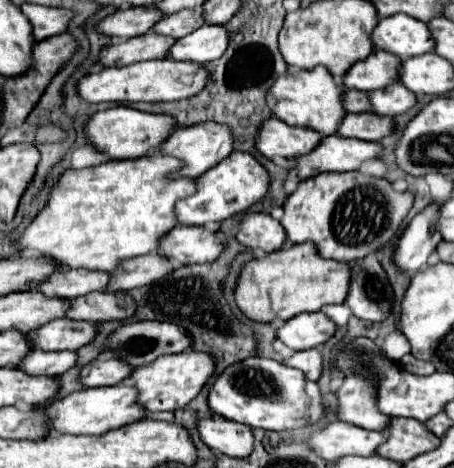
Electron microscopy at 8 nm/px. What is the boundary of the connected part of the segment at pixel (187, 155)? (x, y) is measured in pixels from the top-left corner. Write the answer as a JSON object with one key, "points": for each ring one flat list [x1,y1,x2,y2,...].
{"points":[[202,122,202,124,194,124,194,126,188,126,188,128,176,128,172,132,172,136,168,140,164,140,156,152,164,154,164,156,174,156,178,160,184,162,184,168,180,168,178,172,170,174,168,178,196,178,200,174,204,174,208,168,212,168,214,164,218,164,220,160,224,160,230,152,232,152,232,134,226,126,222,124,216,124,216,122]]}

